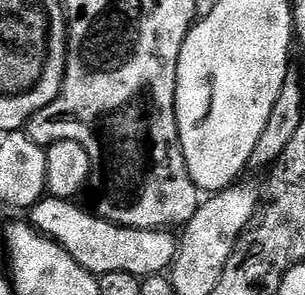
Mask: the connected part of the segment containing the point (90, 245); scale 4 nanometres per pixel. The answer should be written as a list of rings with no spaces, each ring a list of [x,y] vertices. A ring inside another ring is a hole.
[[[45,196],[44,200],[33,205],[30,210],[30,223],[44,236],[56,241],[67,253],[73,257],[86,271],[97,275],[106,273],[129,273],[141,279],[153,277],[156,273],[164,273],[171,270],[172,260],[176,258],[178,248],[177,238],[167,229],[135,229],[134,227],[122,227],[115,225],[113,221],[97,215],[95,212],[87,213],[76,206],[75,200],[63,201],[57,197]]]

